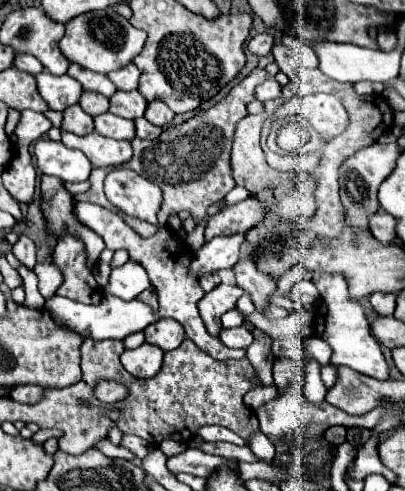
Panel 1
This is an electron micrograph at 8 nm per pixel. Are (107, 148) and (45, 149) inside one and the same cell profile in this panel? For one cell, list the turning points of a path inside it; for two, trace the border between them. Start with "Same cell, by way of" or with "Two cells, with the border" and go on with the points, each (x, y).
Two cells, with the border (61, 142), (67, 148), (82, 151), (82, 153), (84, 153), (84, 155), (86, 155), (86, 157), (90, 160), (90, 163), (92, 164), (93, 168)

